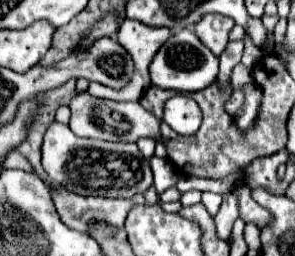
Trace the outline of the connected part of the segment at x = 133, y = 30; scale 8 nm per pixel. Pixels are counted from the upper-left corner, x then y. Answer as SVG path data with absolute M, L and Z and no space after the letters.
M124 20L118 32L118 44L128 50L128 54L134 60L134 78L122 88L113 90L110 87L90 82L88 92L98 98L115 101L138 101L142 96L142 90L150 86L150 74L148 66L158 52L158 48L170 38L168 28L150 28L136 20Z

